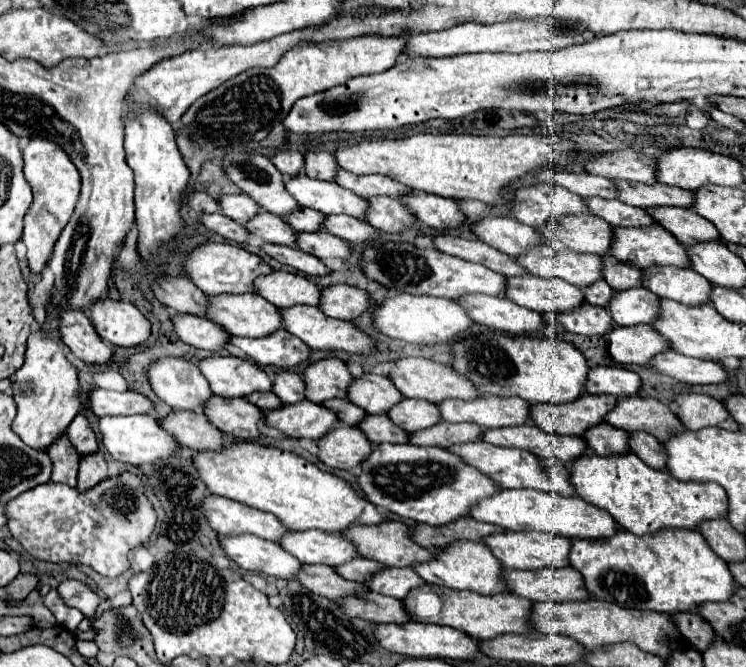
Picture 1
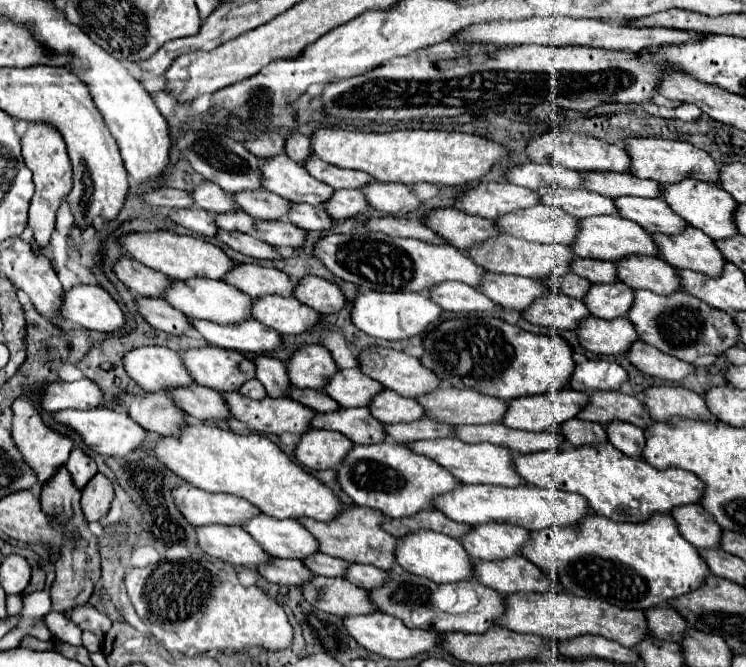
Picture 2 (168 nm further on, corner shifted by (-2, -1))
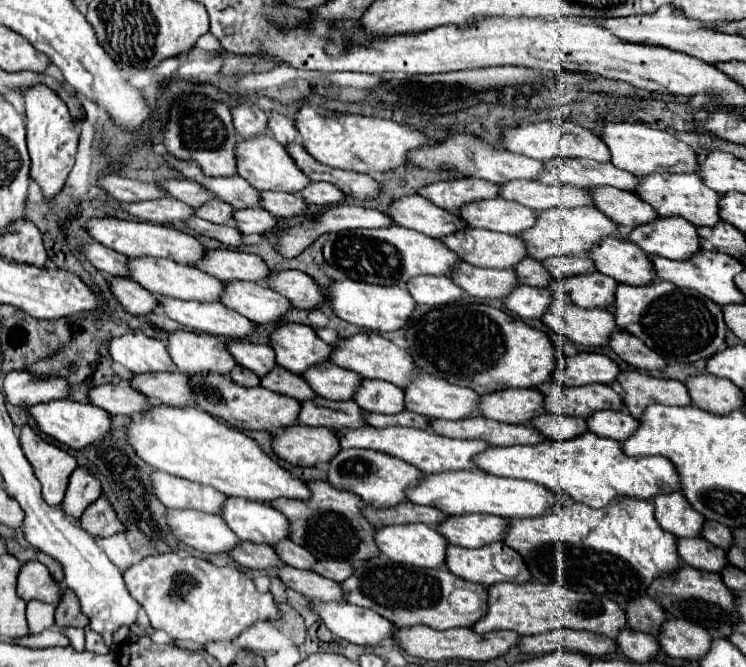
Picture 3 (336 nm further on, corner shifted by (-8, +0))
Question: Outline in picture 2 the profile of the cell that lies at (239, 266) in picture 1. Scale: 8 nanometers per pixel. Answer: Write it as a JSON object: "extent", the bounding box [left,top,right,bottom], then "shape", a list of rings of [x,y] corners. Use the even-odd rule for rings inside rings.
{"extent":[118,230,234,280],"shape":[[[166,230],[124,234],[122,238],[118,238],[118,244],[124,248],[126,254],[130,254],[140,264],[150,266],[152,270],[158,270],[174,280],[186,280],[186,278],[196,278],[196,276],[222,280],[224,274],[234,266],[234,262],[212,242],[206,242],[194,236],[180,236]]]}

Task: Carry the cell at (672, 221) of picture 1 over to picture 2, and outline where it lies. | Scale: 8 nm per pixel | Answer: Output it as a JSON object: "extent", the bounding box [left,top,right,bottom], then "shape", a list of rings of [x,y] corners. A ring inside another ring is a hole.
{"extent":[614,196,688,234],"shape":[[[620,196],[614,198],[616,210],[620,210],[622,218],[638,222],[648,232],[662,234],[678,234],[688,226],[678,214],[670,210],[670,206],[662,198],[638,198],[638,196]]]}

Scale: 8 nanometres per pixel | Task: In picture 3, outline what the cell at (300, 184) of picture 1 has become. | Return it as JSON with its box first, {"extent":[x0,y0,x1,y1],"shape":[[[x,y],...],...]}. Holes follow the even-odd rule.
{"extent":[236,135,310,193],"shape":[[[270,135],[252,137],[250,141],[240,141],[236,149],[238,157],[238,175],[244,177],[258,191],[284,191],[284,193],[300,193],[308,187],[310,179],[300,171],[294,159],[288,155],[286,147],[274,141]]]}

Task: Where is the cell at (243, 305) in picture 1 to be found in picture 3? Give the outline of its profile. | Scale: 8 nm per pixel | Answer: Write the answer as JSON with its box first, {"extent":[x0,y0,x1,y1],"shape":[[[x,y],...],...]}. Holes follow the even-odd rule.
{"extent":[130,259,224,303],"shape":[[[130,259],[130,279],[138,281],[142,287],[152,291],[154,295],[174,297],[182,301],[198,301],[198,303],[218,303],[224,293],[222,281],[200,271],[198,267],[178,265],[174,261],[154,261],[154,259]]]}

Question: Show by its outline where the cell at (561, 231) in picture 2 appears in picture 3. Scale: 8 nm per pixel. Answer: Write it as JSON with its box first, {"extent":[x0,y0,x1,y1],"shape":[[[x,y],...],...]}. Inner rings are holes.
{"extent":[458,199,538,235],"shape":[[[494,199],[480,201],[478,205],[466,205],[458,213],[470,227],[482,227],[508,235],[520,235],[532,229],[538,221],[538,211],[514,201]]]}

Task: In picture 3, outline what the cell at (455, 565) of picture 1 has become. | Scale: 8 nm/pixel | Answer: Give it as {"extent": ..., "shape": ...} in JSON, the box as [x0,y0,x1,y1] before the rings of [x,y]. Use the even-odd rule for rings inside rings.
{"extent":[376,525,448,569],"shape":[[[390,525],[376,531],[378,547],[392,561],[440,569],[446,565],[448,541],[434,527],[414,525]]]}

